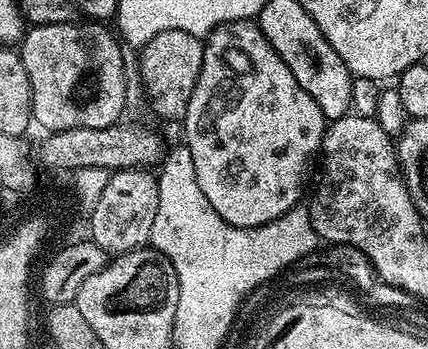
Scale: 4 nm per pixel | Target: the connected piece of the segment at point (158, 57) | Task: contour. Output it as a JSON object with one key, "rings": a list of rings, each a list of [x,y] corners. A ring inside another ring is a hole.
{"rings":[[[170,29],[166,33],[158,33],[158,37],[139,48],[138,54],[147,105],[149,103],[153,113],[164,119],[183,120],[186,105],[190,105],[190,93],[194,93],[198,73],[202,69],[203,42],[190,33],[182,33],[182,29]]]}

